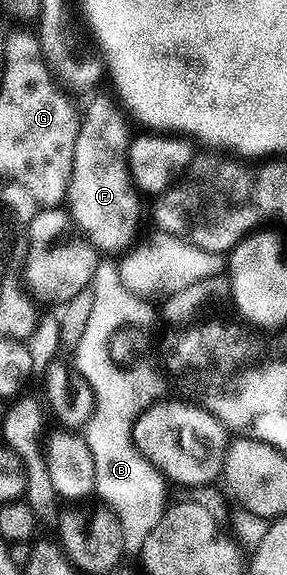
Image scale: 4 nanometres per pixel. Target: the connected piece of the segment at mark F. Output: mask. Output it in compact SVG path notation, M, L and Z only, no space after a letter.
M110 96L92 97L86 104L86 112L84 108L81 113L72 178L65 198L74 223L102 254L129 249L135 243L134 235L142 218L142 206L138 202L140 193L134 186L126 158L132 139L131 121L123 105Z

